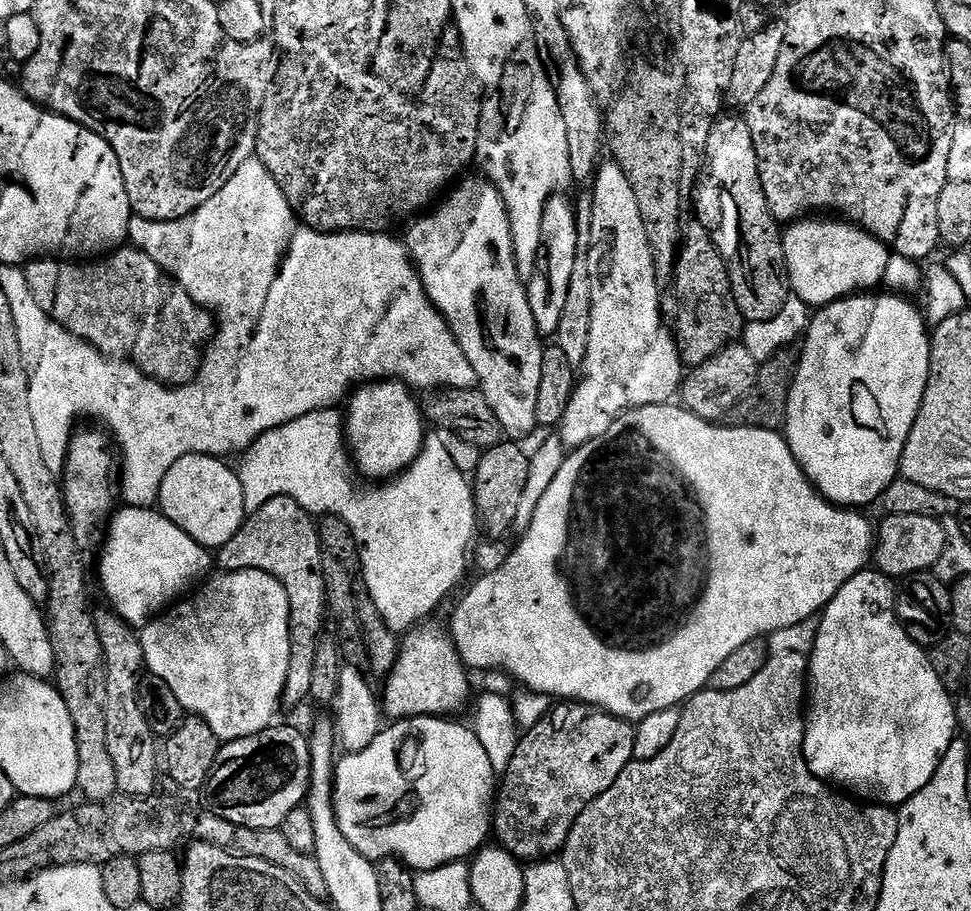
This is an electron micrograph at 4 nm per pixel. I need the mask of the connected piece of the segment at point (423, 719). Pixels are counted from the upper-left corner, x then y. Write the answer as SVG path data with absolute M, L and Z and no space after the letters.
M412 716L408 720L398 720L381 727L378 738L366 746L361 752L347 753L336 765L336 786L332 790L332 801L338 818L338 830L346 834L346 842L358 850L368 860L379 862L389 858L404 861L404 864L411 868L413 873L434 870L438 866L453 864L456 860L467 861L469 857L485 847L487 838L490 836L490 821L494 816L494 781L498 773L491 765L490 757L486 754L485 747L476 737L475 727L459 724L456 718L441 718L438 716Z

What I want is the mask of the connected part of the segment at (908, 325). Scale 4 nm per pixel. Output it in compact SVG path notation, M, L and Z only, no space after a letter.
M857 294L847 296L844 300L835 300L832 304L825 304L820 312L811 317L808 322L808 330L802 337L804 349L800 352L800 365L797 363L792 378L792 389L788 395L788 405L782 425L782 435L788 441L794 458L800 464L800 469L806 474L806 478L816 487L816 491L830 504L853 510L863 509L863 504L872 504L883 497L884 492L900 476L900 459L902 450L906 446L906 438L914 426L914 418L918 418L918 410L922 406L922 394L926 394L926 382L930 374L930 328L922 315L921 309L911 304L911 299L900 294L884 294L888 296L876 296L880 294Z

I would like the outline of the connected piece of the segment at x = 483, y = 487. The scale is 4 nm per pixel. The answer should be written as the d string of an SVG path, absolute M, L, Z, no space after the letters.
M501 442L487 449L481 455L474 473L474 495L478 524L492 536L509 535L515 526L518 505L525 491L526 478L529 477L529 453L523 452L516 442Z

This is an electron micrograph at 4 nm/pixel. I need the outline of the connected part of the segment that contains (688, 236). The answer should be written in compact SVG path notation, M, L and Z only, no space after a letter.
M693 226L683 229L682 243L676 257L674 295L678 301L674 335L680 359L686 362L689 369L700 366L704 360L713 358L714 354L743 337L746 321L732 296L728 265L705 228Z

